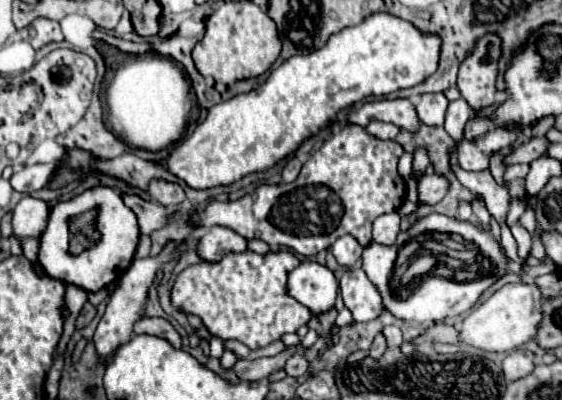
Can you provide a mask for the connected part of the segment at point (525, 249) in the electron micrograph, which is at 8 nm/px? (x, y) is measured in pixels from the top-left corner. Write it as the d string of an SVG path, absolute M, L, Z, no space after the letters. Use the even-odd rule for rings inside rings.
M512 225L510 231L512 231L512 235L514 235L516 243L518 243L518 257L520 257L520 259L526 259L528 253L530 253L530 247L532 247L532 237L530 237L530 233L528 233L522 225Z

